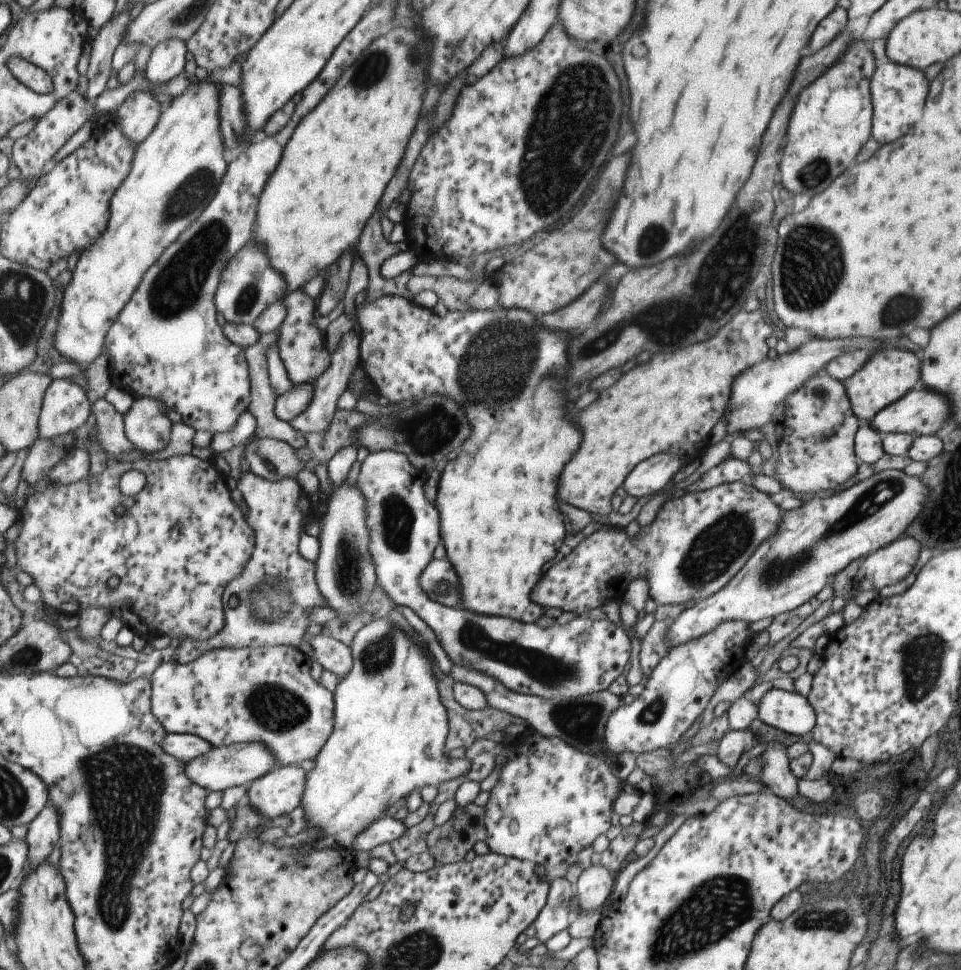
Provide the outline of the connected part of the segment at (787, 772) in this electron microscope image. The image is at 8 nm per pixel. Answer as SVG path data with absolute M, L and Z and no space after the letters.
M772 742L761 756L763 771L760 779L770 788L770 793L783 799L796 800L799 796L799 778L792 774L784 746Z

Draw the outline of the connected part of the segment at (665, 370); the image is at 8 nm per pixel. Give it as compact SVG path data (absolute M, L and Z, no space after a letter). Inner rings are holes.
M760 309L754 312L740 310L710 340L680 348L676 352L654 354L648 362L624 374L614 386L604 390L602 396L592 406L588 406L578 414L584 440L580 450L566 464L560 476L560 486L558 486L560 498L578 508L584 508L590 514L608 516L613 510L611 498L614 492L639 462L658 453L677 455L682 464L701 458L704 450L711 444L712 428L723 417L733 380L739 377L744 369L757 365L767 357L766 338L769 336L772 336L772 328L764 320L764 314Z

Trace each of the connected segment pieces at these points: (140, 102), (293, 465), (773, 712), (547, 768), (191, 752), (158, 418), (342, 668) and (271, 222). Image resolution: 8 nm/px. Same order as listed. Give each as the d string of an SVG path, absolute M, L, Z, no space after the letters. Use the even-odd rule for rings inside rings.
M136 90L117 110L119 128L129 141L138 144L154 130L162 109L152 93Z
M275 438L255 439L246 446L244 458L251 466L250 472L268 480L296 479L298 472L304 469L293 448Z
M773 688L757 704L758 718L768 726L808 740L816 726L816 713L809 700L796 691Z
M528 726L516 740L506 744L502 744L500 748L508 757L508 761L503 766L500 779L494 788L490 791L491 797L485 810L485 827L487 830L487 839L485 840L490 847L492 853L498 853L507 857L514 857L517 859L524 859L525 861L534 861L537 866L544 866L544 868L554 868L558 864L566 861L568 857L576 856L578 852L582 852L585 848L592 846L593 842L600 835L604 835L612 824L612 810L614 801L623 792L624 783L620 780L612 770L609 764L601 759L599 756L603 755L589 755L566 744L559 738L546 738L539 732L536 732L532 727Z
M168 733L161 745L165 753L175 756L183 763L189 763L212 749L208 741L190 733Z
M134 396L123 419L126 435L136 450L150 454L161 451L169 443L173 424L166 415L167 410L157 398Z
M319 634L309 641L313 648L311 662L316 660L322 668L333 672L338 680L347 675L352 668L353 656L350 647L342 644L338 639Z
M396 26L378 37L342 73L326 96L294 129L284 147L276 170L266 181L257 206L254 240L266 244L269 263L287 280L287 292L267 306L254 321L259 333L274 333L286 316L283 300L294 289L300 289L311 278L324 274L325 268L338 260L342 252L354 249L366 221L377 209L386 184L396 172L398 158L404 156L406 144L420 118L422 98L426 94L426 70L430 64L430 36L414 26Z

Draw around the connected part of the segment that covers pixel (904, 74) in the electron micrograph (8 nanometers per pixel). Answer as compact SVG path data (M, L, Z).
M890 60L878 63L871 78L871 101L873 104L872 136L878 144L894 142L904 136L920 118L928 96L928 80L920 69L899 65Z

